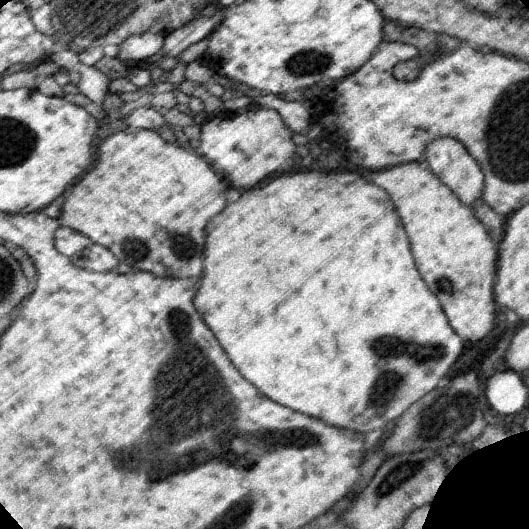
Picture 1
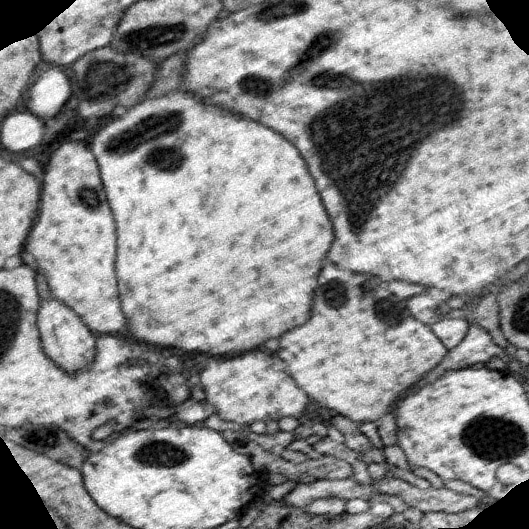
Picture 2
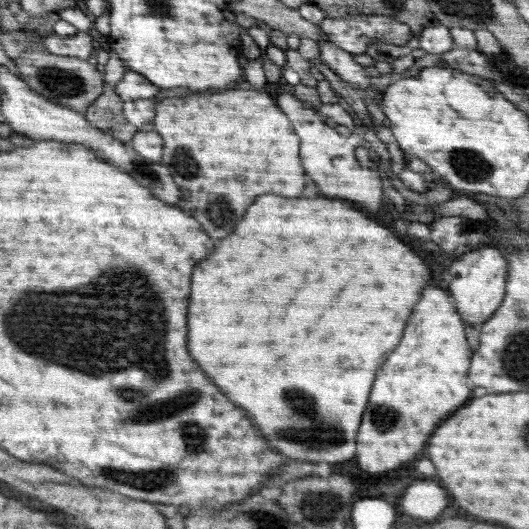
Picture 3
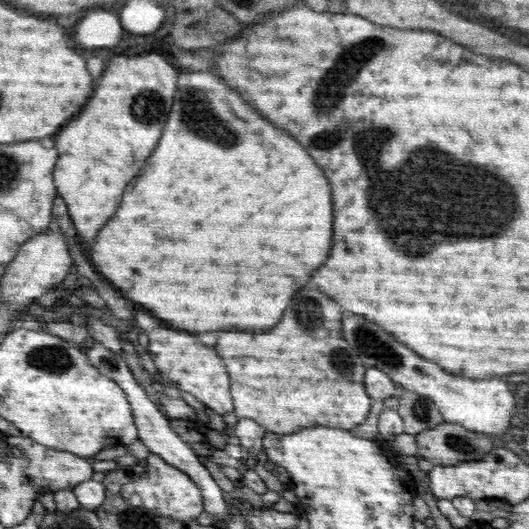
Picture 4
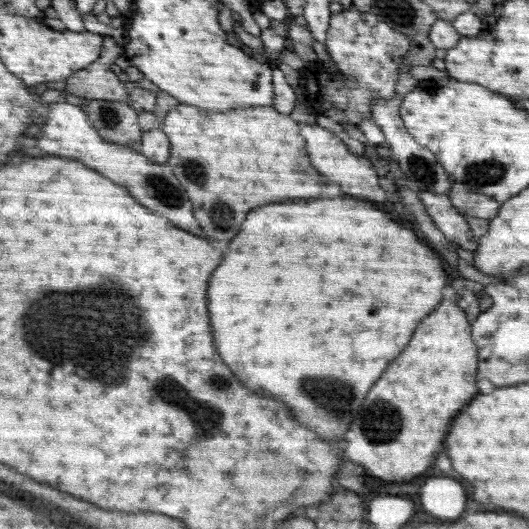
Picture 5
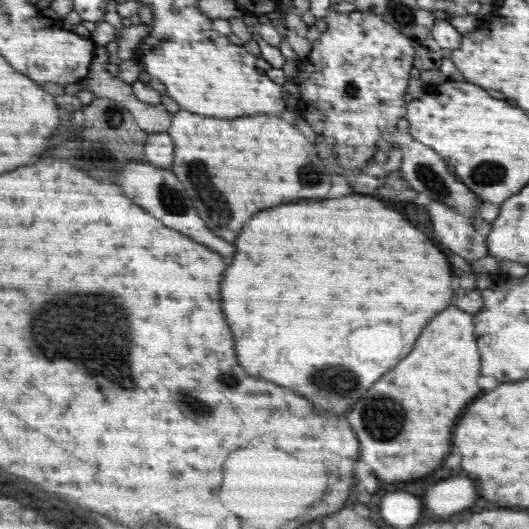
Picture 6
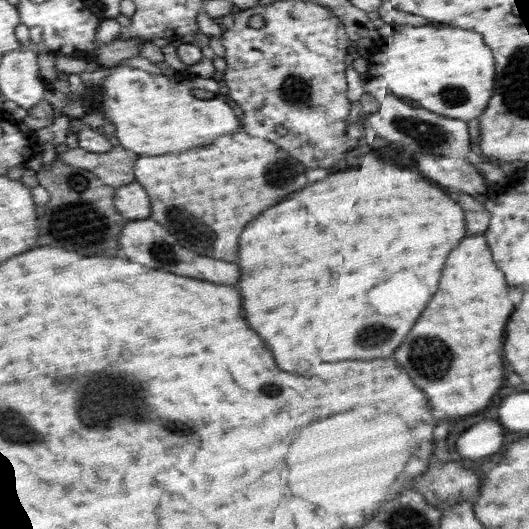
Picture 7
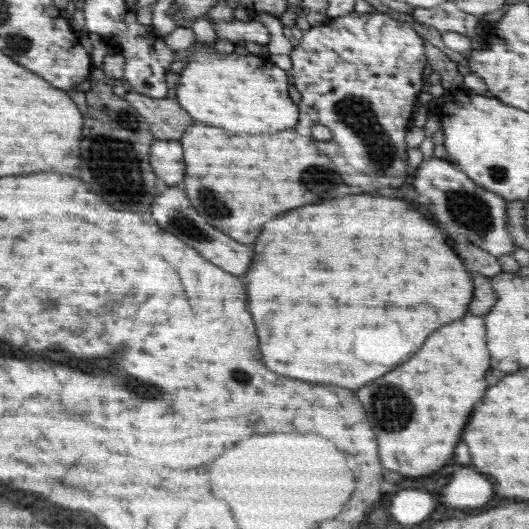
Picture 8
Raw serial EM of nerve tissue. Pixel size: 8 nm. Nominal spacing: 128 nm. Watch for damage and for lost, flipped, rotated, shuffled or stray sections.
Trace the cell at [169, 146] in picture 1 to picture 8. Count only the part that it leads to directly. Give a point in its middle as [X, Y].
[239, 180]

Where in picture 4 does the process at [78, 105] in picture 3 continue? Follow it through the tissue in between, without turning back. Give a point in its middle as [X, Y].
[446, 443]

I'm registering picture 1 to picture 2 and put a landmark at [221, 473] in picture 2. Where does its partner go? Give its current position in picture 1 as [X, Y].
[262, 51]

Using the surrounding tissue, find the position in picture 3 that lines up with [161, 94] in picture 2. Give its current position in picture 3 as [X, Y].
[268, 464]

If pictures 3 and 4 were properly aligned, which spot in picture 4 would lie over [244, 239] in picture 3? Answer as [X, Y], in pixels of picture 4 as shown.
[285, 290]

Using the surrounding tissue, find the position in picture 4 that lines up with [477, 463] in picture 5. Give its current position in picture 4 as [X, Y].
[51, 67]

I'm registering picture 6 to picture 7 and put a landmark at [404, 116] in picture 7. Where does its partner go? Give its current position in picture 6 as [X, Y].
[440, 176]

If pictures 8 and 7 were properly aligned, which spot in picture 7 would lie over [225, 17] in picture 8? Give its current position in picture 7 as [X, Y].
[145, 51]

